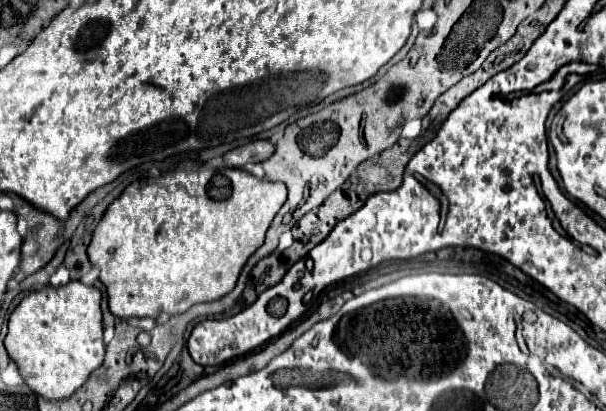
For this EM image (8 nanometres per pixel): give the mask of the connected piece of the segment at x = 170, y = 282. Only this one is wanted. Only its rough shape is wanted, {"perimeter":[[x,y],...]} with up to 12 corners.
{"perimeter":[[182,163],[106,209],[118,319],[236,287],[282,183]]}

